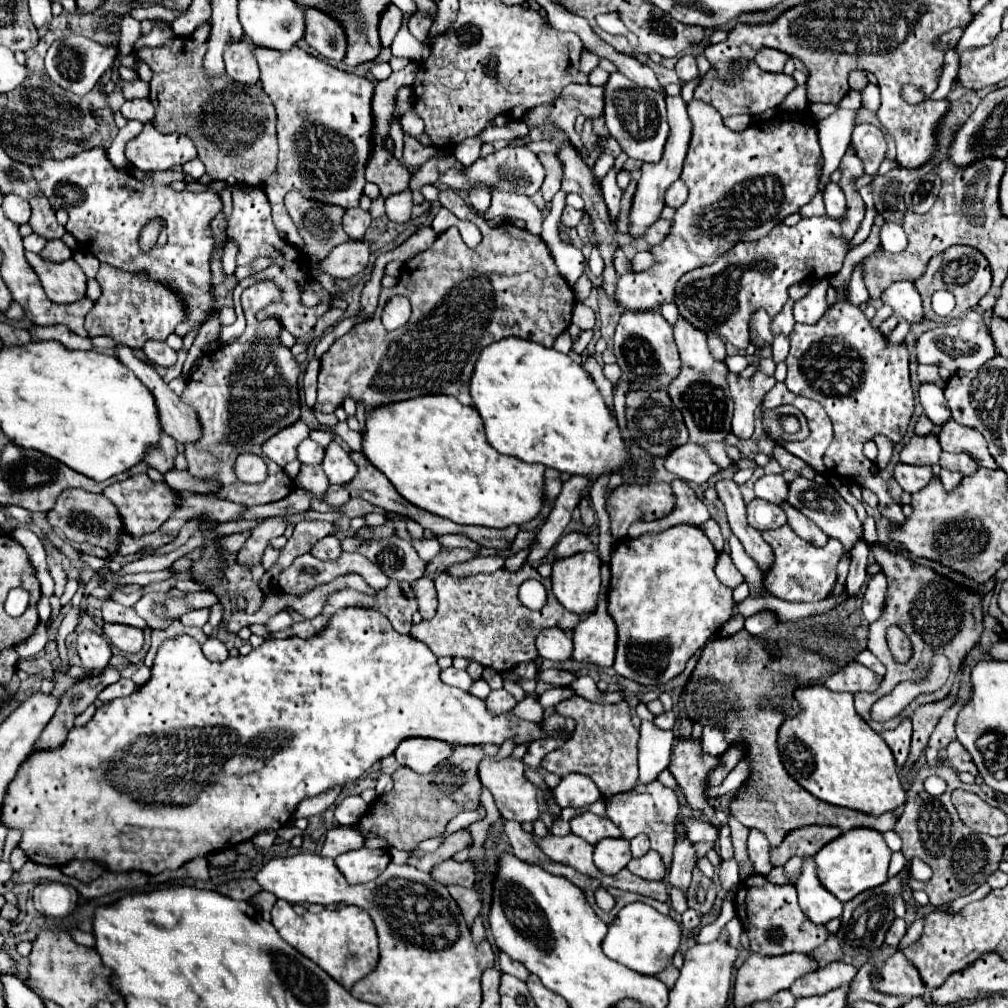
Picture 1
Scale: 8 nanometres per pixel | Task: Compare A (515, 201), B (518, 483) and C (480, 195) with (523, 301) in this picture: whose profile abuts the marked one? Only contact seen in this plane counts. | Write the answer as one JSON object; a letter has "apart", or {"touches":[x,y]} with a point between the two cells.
{"A":{"touches":[531,232]},"B":{"touches":[422,395]},"C":{"touches":[473,207]}}

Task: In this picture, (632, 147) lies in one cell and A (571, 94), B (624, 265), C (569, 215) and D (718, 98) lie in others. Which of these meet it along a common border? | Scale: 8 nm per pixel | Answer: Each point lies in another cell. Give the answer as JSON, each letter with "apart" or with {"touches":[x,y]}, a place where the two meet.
{"A":{"touches":[602,101]},"B":"apart","C":"apart","D":"apart"}

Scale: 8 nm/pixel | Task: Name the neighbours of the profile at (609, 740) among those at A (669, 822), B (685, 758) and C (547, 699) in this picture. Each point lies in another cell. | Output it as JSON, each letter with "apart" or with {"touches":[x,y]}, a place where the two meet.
{"A":{"touches":[622,791]},"B":"apart","C":{"touches":[565,699]}}

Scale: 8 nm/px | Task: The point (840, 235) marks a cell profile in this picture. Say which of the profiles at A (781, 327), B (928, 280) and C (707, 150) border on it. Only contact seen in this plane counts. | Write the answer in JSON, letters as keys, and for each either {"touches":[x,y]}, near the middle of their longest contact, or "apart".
{"A":{"touches":[781,309]},"B":"apart","C":{"touches":[721,255]}}

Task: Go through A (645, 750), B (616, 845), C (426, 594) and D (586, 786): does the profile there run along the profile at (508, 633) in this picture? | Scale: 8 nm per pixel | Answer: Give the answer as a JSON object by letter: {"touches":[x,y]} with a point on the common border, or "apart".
{"A":"apart","B":"apart","C":{"touches":[436,602]},"D":"apart"}

